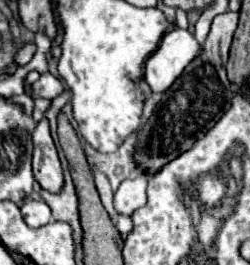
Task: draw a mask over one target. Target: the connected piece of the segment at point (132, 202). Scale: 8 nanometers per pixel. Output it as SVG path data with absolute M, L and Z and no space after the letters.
M138 170L132 178L120 184L120 188L114 194L114 208L118 214L132 216L134 210L146 204L146 182L148 182L146 174Z

